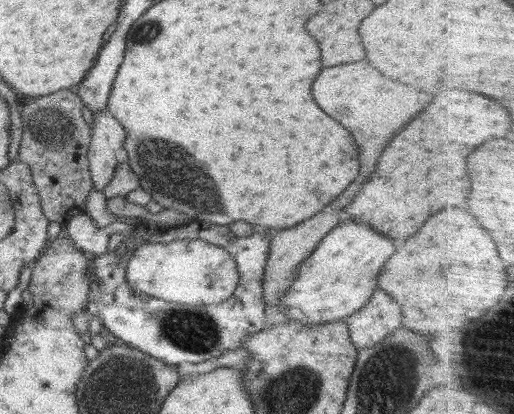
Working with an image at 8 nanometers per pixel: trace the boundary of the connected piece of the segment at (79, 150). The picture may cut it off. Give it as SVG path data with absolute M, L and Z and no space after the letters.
M61 90L23 99L20 109L23 133L18 159L31 170L45 217L49 221L59 221L62 226L83 213L84 201L94 188L88 160L90 126L83 119L83 105L77 94Z

